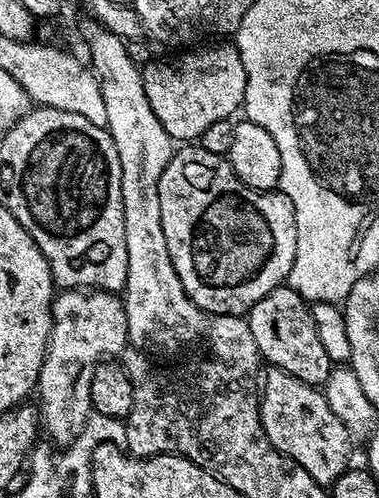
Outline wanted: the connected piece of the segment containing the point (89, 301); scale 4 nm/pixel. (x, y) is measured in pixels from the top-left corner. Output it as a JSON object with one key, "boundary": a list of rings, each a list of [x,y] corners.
{"boundary":[[[61,290],[56,293],[53,302],[53,325],[49,331],[47,350],[43,358],[43,366],[39,370],[35,389],[35,396],[41,399],[41,404],[39,403],[40,427],[43,429],[44,435],[46,432],[54,440],[54,442],[52,441],[54,445],[68,446],[72,444],[77,439],[77,435],[85,429],[85,423],[89,421],[93,412],[91,378],[97,364],[106,358],[120,357],[126,351],[128,344],[127,314],[120,295],[100,290]]]}

